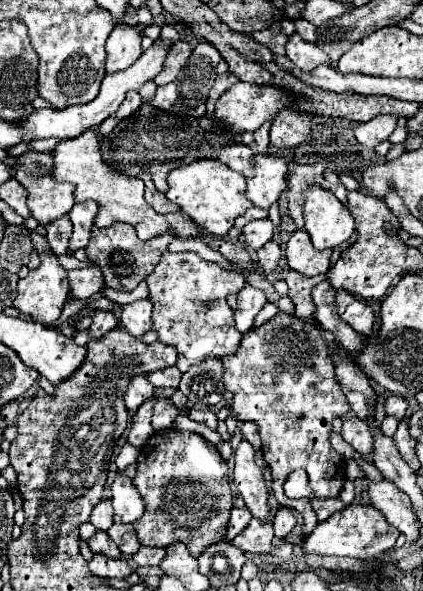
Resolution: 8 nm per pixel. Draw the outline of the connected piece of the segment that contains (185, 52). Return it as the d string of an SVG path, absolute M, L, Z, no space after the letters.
M182 39L176 41L176 43L170 47L168 57L166 57L166 63L164 63L164 69L162 69L162 73L154 79L154 83L156 83L156 85L166 85L166 83L174 81L176 75L178 75L178 71L186 65L190 53L192 53L192 45L190 45L190 43L186 43L186 41L182 41Z

